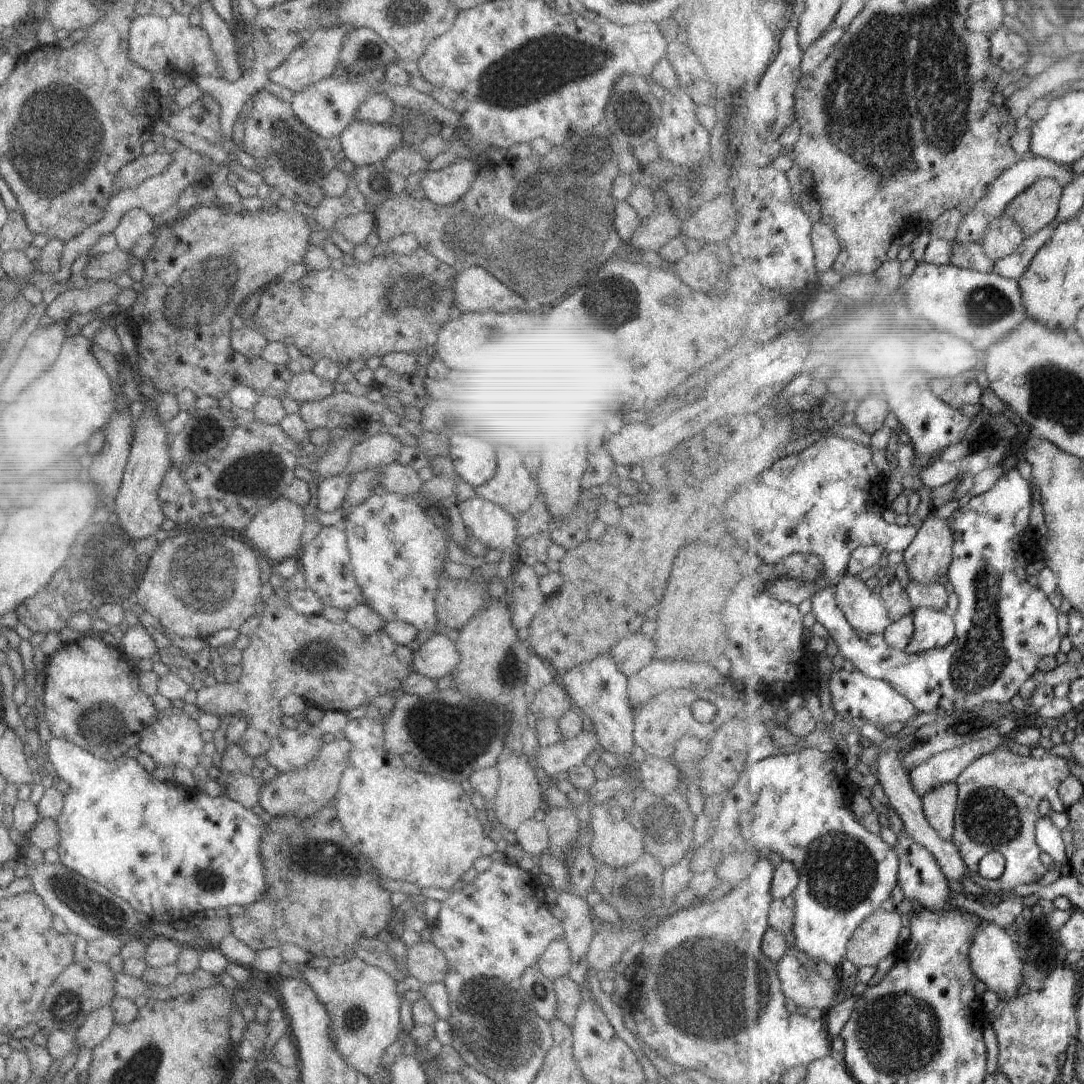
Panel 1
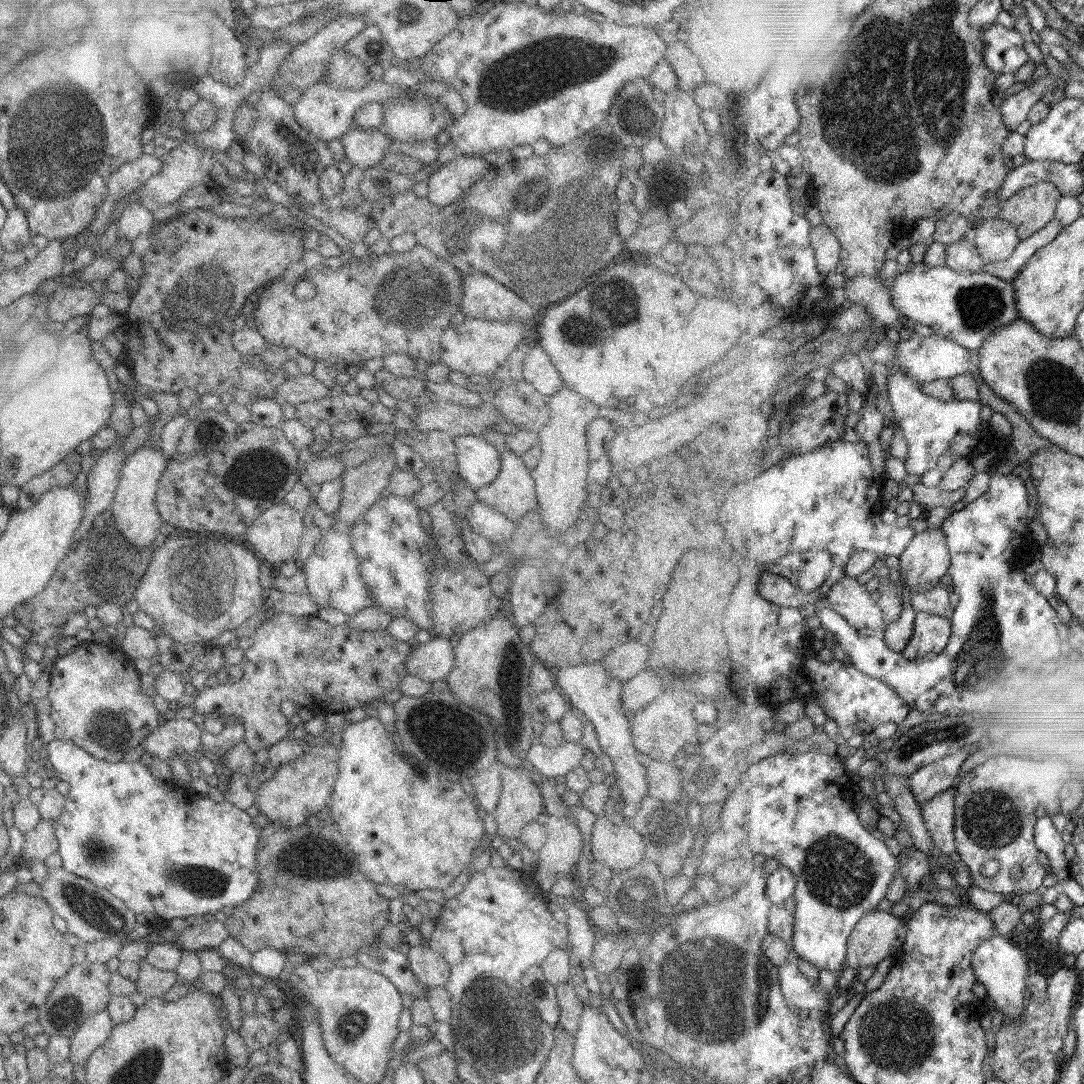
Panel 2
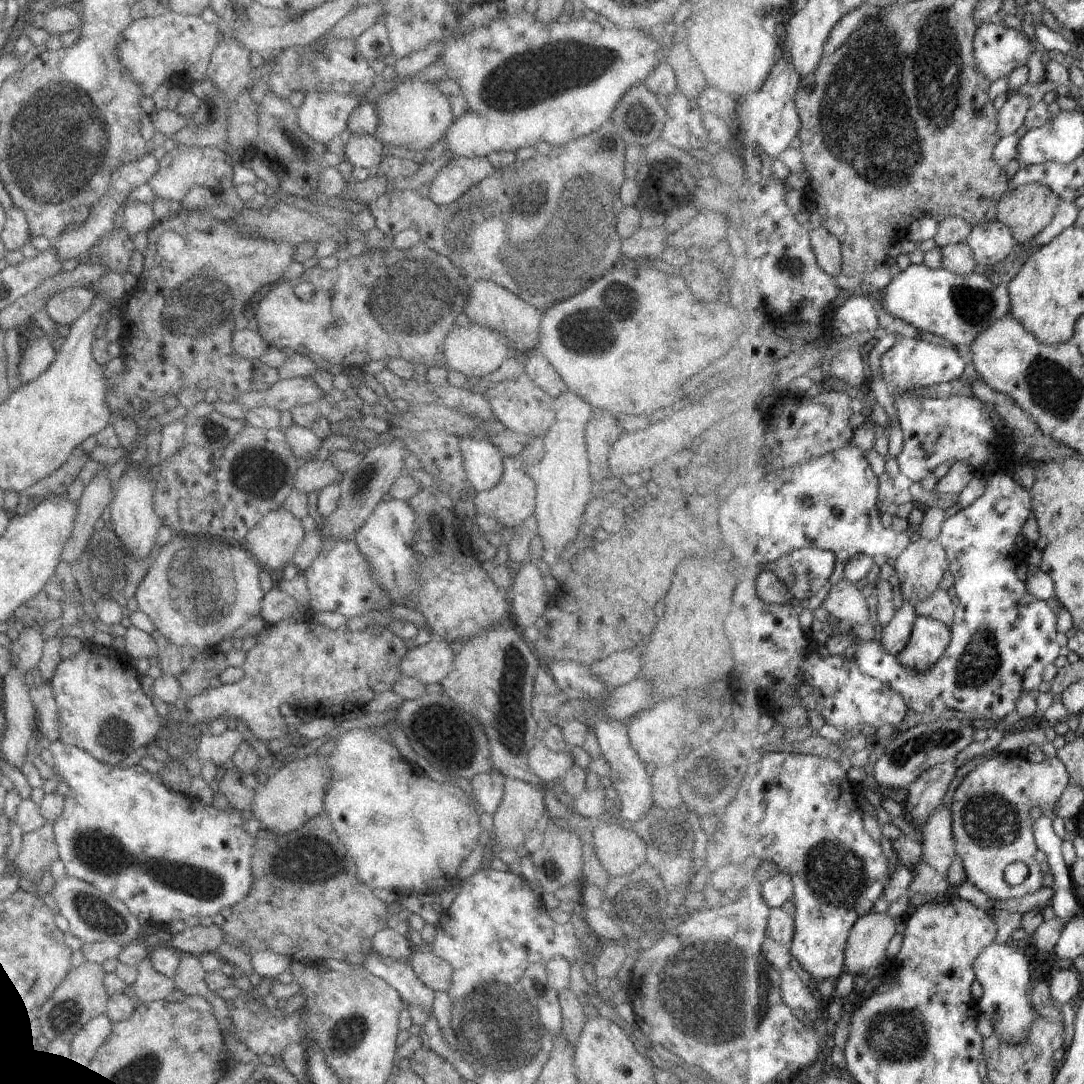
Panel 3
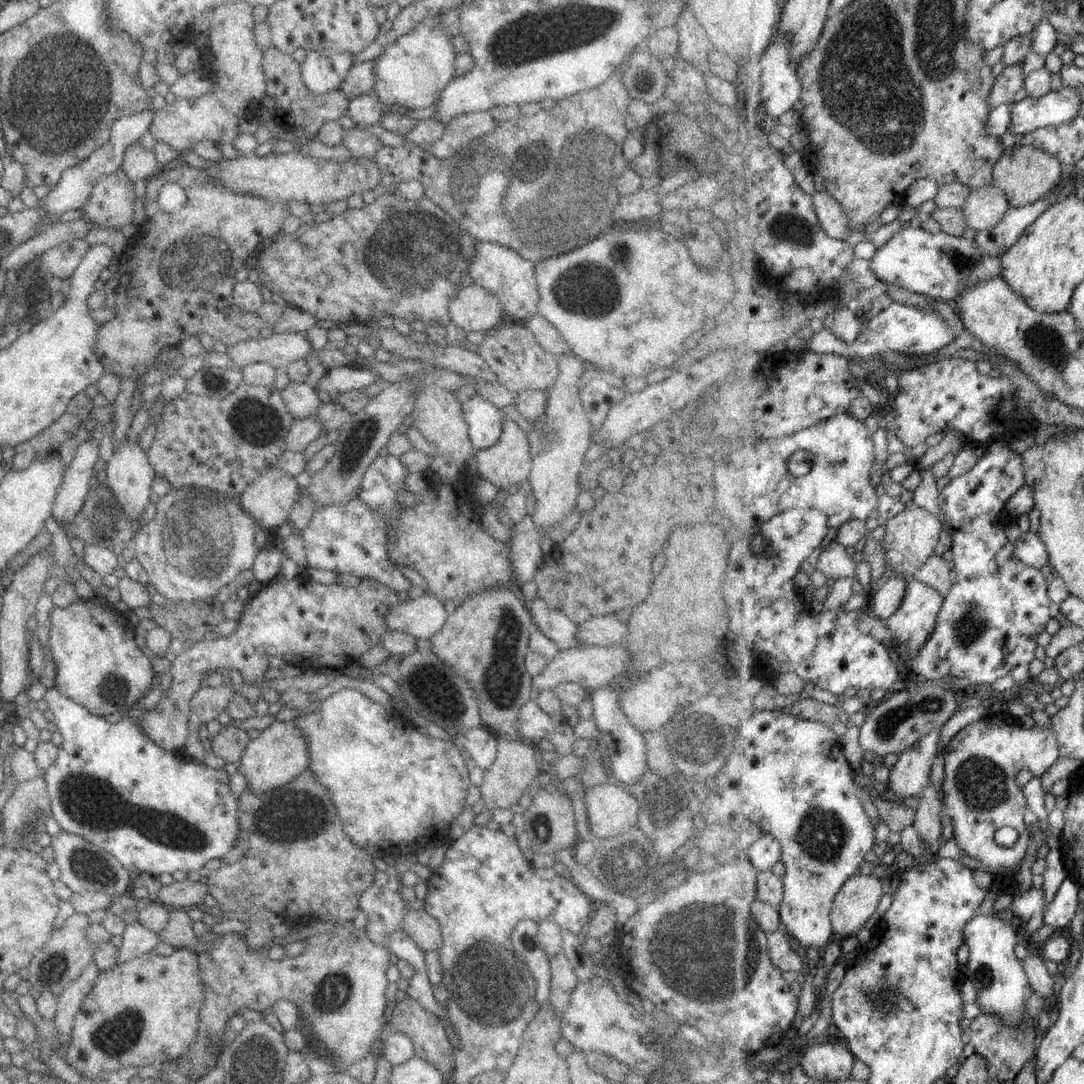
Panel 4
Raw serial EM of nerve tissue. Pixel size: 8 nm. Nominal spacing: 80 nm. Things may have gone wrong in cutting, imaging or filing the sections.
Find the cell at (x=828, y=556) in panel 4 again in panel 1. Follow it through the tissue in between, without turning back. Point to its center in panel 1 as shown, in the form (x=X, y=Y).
(x=868, y=614)

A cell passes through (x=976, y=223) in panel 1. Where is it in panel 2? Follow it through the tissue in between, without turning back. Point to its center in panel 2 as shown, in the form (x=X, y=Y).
(x=1071, y=179)

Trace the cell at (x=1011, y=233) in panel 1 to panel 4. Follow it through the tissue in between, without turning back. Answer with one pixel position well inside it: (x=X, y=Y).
(x=986, y=208)

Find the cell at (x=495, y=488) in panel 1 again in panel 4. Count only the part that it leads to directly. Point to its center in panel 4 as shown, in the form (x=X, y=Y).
(x=507, y=464)

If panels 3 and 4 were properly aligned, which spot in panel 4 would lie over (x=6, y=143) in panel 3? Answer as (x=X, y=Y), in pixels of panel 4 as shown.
(x=7, y=91)

